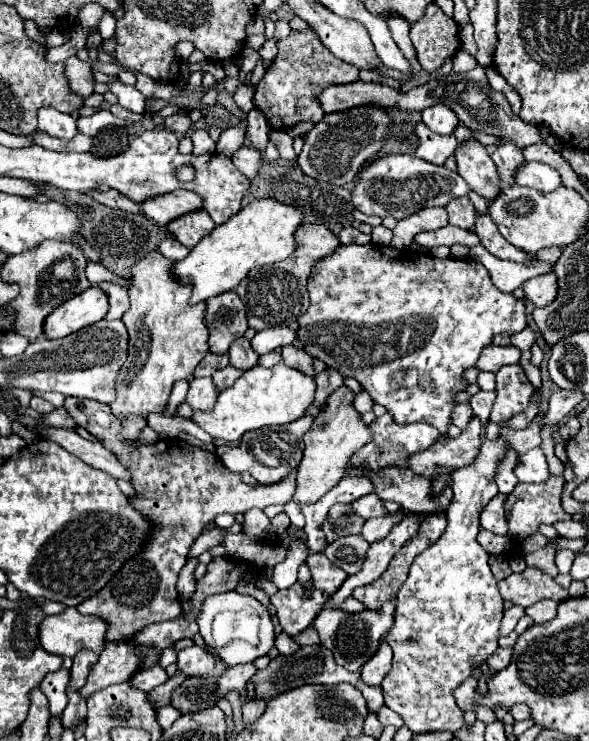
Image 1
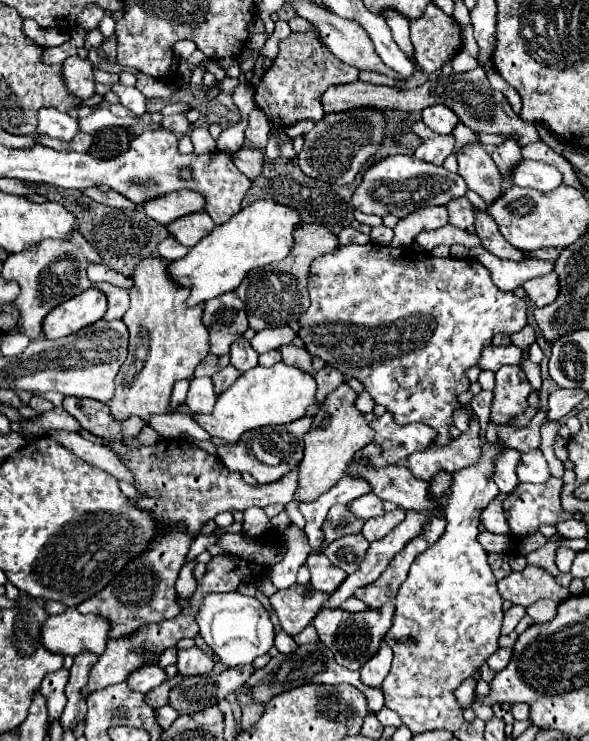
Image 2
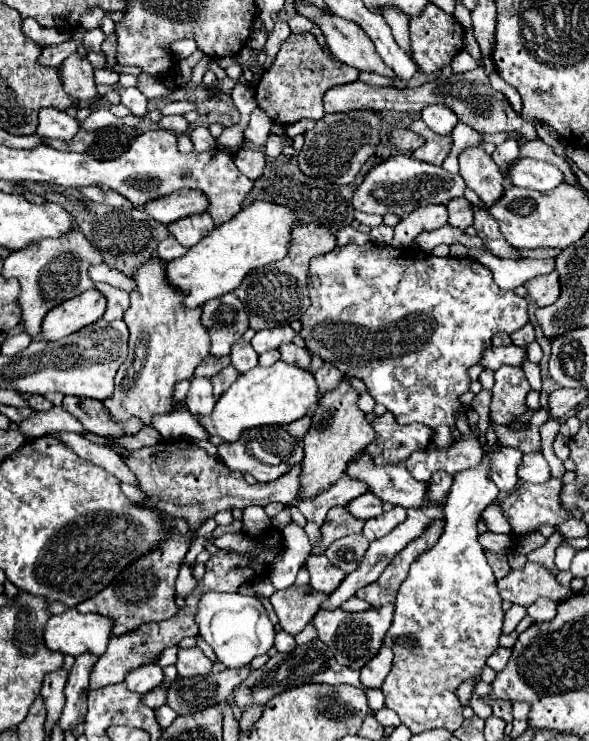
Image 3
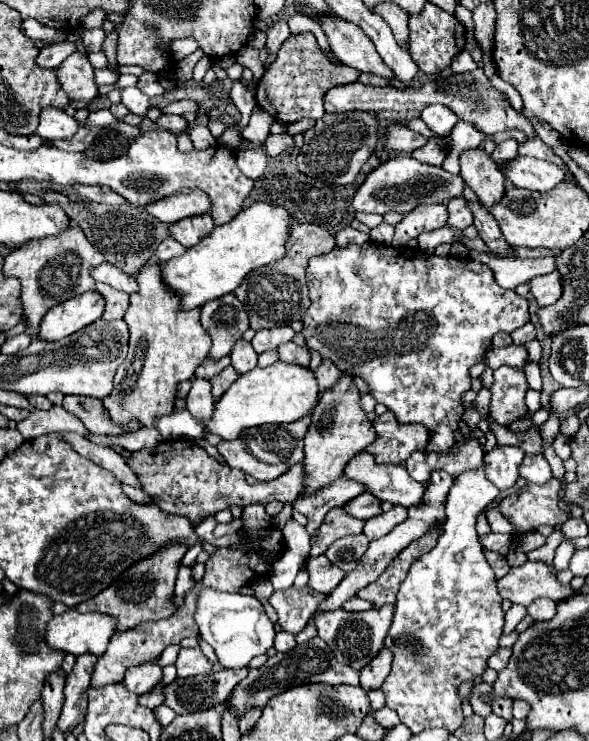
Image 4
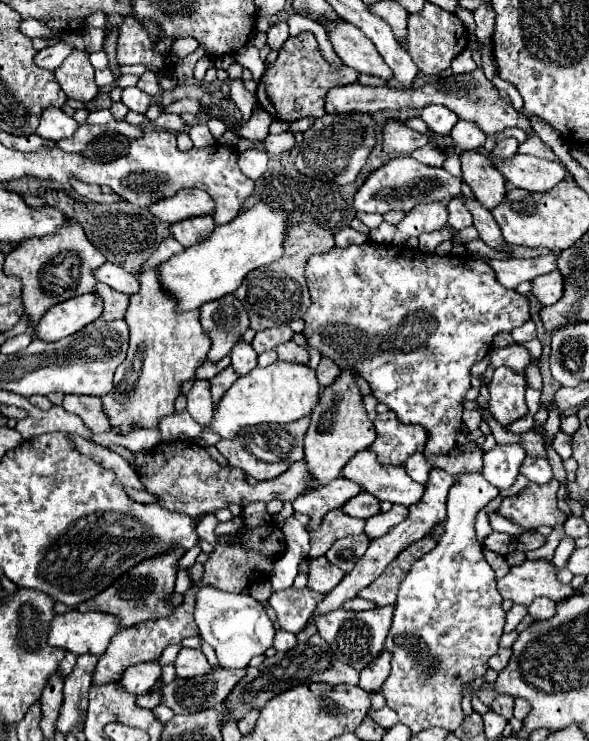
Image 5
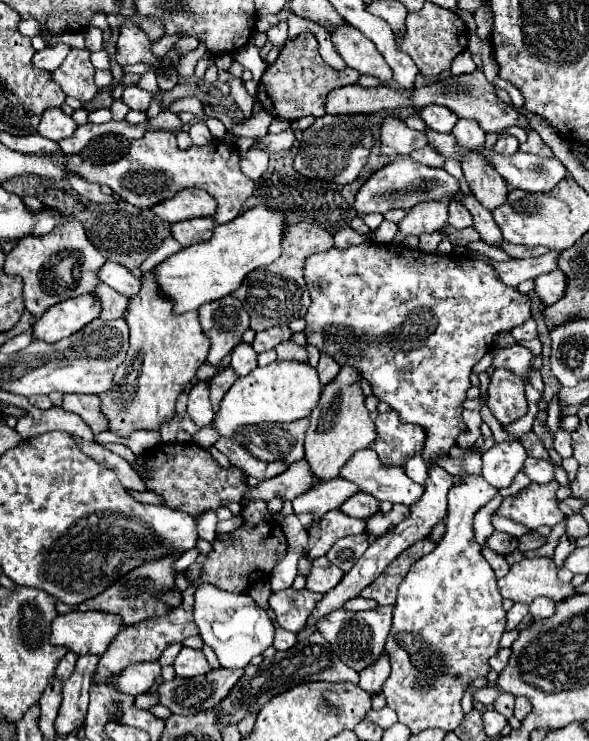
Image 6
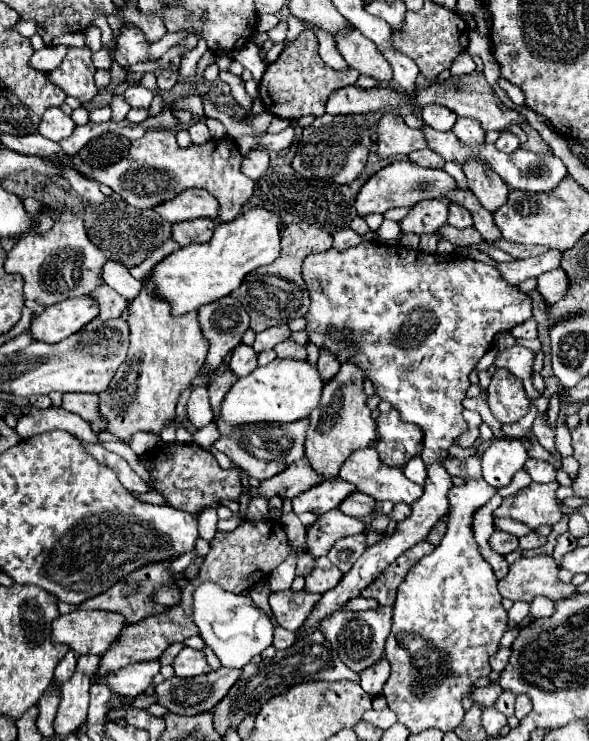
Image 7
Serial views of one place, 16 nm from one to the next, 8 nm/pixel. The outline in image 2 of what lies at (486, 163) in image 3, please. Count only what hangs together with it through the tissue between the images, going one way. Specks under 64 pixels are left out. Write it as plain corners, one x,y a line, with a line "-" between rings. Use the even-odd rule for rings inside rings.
482,144
462,148
458,152
458,166
460,166
458,174
466,180
468,188
474,190
486,202
486,206
500,198
502,176

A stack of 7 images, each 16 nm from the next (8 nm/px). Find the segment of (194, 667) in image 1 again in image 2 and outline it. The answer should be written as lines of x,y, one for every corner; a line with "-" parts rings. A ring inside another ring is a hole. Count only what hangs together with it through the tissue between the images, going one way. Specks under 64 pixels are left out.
198,646
188,650
178,650
178,674
182,676
204,676
212,672
214,660
208,658

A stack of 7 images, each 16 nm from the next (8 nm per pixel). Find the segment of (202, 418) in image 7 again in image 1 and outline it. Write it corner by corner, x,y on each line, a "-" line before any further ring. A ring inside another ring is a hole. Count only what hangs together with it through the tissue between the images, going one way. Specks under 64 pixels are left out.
194,378
194,380
190,380
190,390
188,390
186,402
192,410
210,412
210,408
216,402
216,390
214,390
212,378

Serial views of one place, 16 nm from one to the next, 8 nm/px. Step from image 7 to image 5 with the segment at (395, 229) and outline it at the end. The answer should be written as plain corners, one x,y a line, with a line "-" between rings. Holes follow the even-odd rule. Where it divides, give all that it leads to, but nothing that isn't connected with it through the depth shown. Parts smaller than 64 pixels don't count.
384,220
376,230
370,232
370,238
372,238
374,242
380,242
380,244
382,244
382,242
384,242
384,244
390,244
392,238
394,238
394,232
396,232
396,226

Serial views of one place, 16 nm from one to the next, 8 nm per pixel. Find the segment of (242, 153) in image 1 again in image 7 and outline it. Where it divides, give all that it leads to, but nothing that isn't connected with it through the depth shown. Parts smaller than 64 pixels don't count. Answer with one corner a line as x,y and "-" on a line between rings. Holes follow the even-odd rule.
252,150
244,156
242,160
242,172
252,178
258,180
264,172
268,170
268,152
266,150

